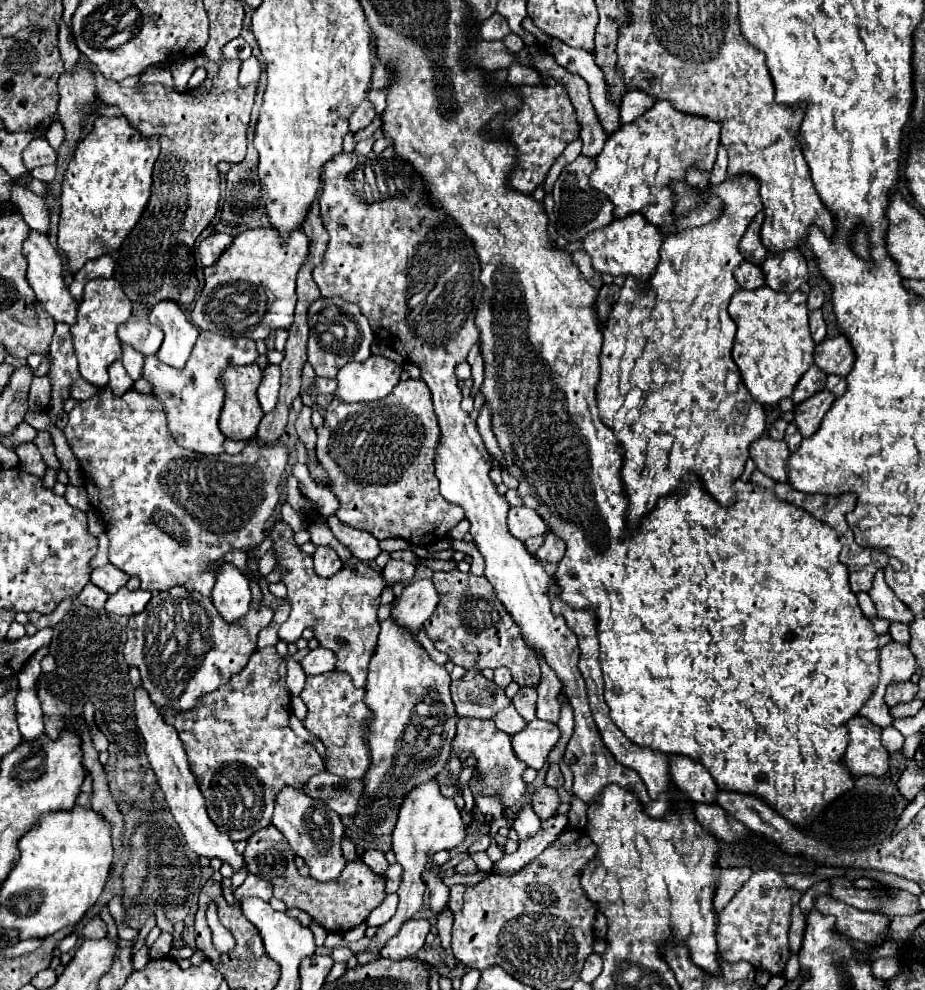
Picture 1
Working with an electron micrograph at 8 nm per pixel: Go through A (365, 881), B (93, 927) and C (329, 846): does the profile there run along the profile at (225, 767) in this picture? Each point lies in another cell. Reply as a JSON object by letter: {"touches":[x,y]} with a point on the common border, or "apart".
{"A":{"touches":[256,831]},"B":"apart","C":{"touches":[277,794]}}

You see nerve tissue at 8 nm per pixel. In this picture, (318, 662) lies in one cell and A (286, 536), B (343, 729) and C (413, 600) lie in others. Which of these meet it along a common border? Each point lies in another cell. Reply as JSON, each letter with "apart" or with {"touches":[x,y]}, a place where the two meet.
{"A":{"touches":[334,654]},"B":{"touches":[319,674]},"C":"apart"}

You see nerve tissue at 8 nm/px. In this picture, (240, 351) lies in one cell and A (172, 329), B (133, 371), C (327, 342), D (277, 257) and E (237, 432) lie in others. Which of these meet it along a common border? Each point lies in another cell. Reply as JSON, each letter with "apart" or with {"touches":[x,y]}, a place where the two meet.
{"A":{"touches":[187,358]},"B":{"touches":[142,366]},"C":"apart","D":{"touches":[228,336]},"E":{"touches":[224,393]}}

